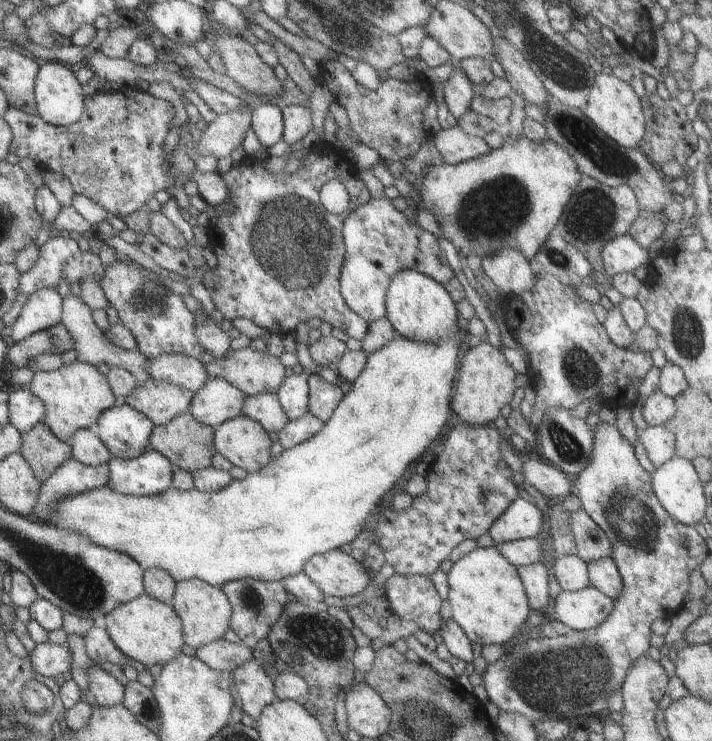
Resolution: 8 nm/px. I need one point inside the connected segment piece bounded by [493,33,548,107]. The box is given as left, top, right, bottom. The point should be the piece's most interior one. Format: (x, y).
(522, 80)

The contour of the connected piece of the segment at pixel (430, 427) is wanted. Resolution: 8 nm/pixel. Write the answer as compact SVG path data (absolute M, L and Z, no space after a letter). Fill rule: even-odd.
M451 332L446 336L441 336L439 340L429 340L421 342L403 336L393 336L387 344L383 344L381 348L377 348L375 352L367 355L367 359L361 373L351 382L351 388L340 398L339 404L333 410L329 419L323 424L323 428L319 430L313 437L305 440L301 444L287 450L283 450L281 454L273 457L270 462L263 468L247 473L241 480L233 480L215 492L197 492L195 488L185 491L175 490L169 487L159 495L151 496L125 496L111 492L111 488L103 486L95 488L95 490L81 492L77 496L67 496L67 500L61 500L55 506L55 512L47 518L47 523L53 524L58 528L69 528L81 532L83 536L87 536L87 540L91 540L97 546L109 548L116 552L123 552L127 556L131 556L139 567L145 571L149 568L157 568L167 572L173 581L181 581L184 579L195 578L203 583L213 587L219 587L231 580L238 579L256 579L259 581L280 581L285 576L293 576L297 572L301 572L303 564L313 555L319 555L329 550L339 549L339 546L347 542L351 542L359 532L362 532L365 520L375 514L379 500L389 494L389 490L393 490L394 486L405 474L407 466L424 456L433 444L433 440L437 442L437 434L441 432L441 428L445 426L447 418L449 418L449 402L452 395L452 389L456 382L458 366L461 362L459 346L461 344L461 336L457 332Z

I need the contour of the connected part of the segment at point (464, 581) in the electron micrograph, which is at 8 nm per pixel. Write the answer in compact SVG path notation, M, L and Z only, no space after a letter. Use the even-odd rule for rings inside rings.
M495 547L478 548L461 556L446 573L445 600L451 606L451 618L470 644L505 644L520 632L530 609L515 566L503 560Z

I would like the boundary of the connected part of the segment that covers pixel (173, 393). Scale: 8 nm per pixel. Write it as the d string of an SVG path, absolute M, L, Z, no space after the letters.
M149 379L141 384L137 383L127 396L115 397L114 406L133 408L155 426L165 424L186 411L194 395L195 392L181 386Z

